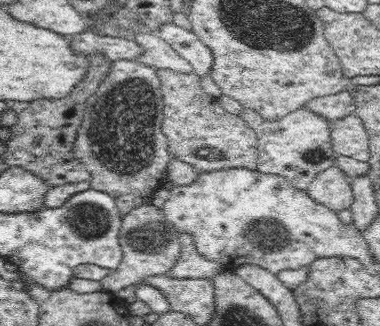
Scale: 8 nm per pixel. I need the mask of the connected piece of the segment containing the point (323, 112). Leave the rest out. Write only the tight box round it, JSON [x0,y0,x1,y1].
[304,88,357,122]

